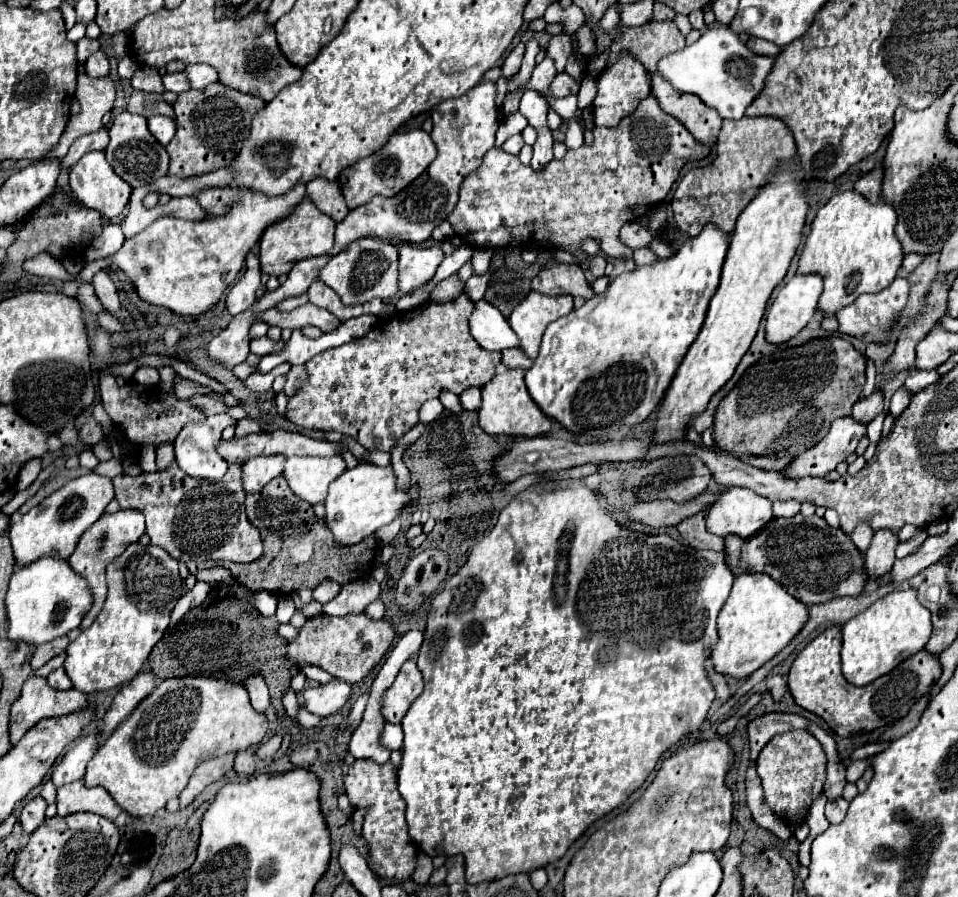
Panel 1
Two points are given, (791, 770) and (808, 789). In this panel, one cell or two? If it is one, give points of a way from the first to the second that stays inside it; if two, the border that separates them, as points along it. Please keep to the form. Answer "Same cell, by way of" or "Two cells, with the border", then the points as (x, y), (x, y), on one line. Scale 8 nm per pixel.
Same cell, by way of (801, 778)

